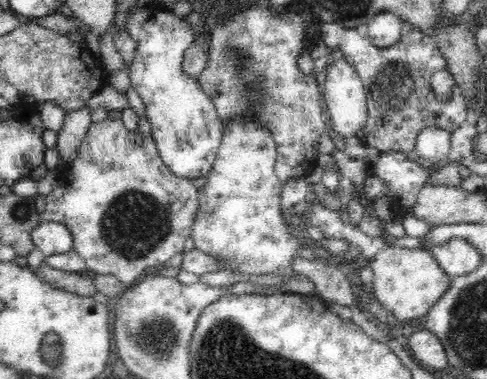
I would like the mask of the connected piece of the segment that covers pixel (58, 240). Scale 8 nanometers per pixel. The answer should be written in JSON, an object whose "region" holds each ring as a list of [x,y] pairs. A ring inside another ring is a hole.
{"region":[[[41,219],[30,236],[34,247],[40,249],[45,256],[66,253],[73,248],[72,232],[63,223]]]}

